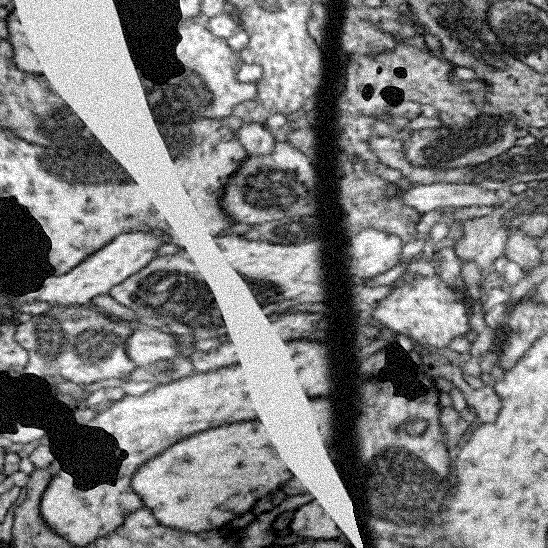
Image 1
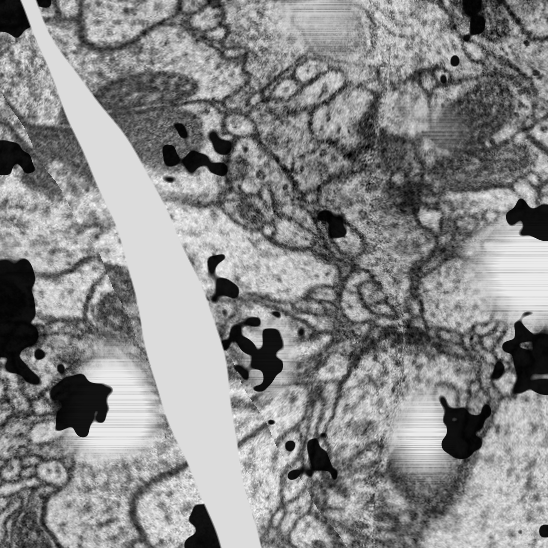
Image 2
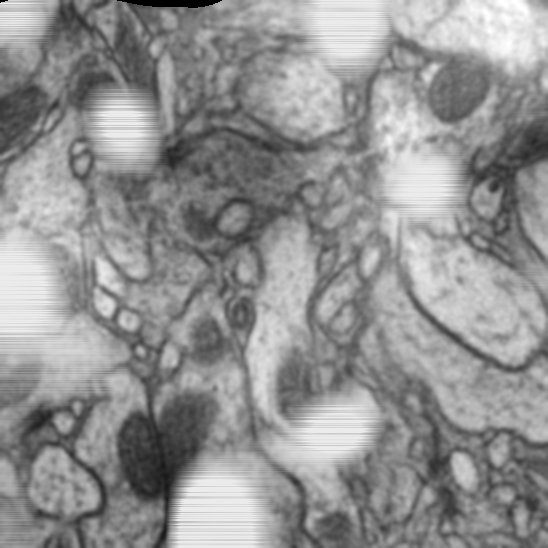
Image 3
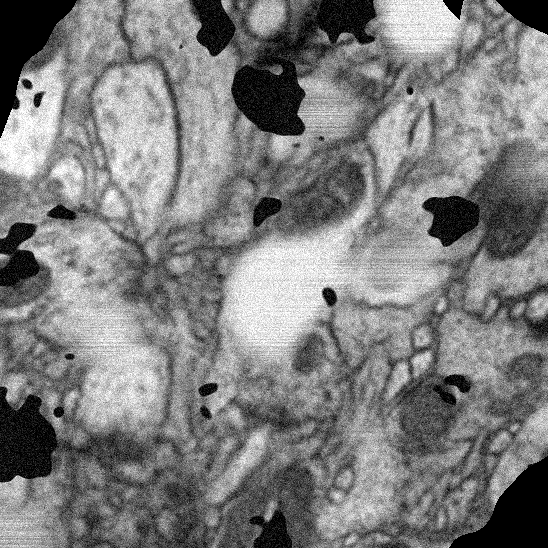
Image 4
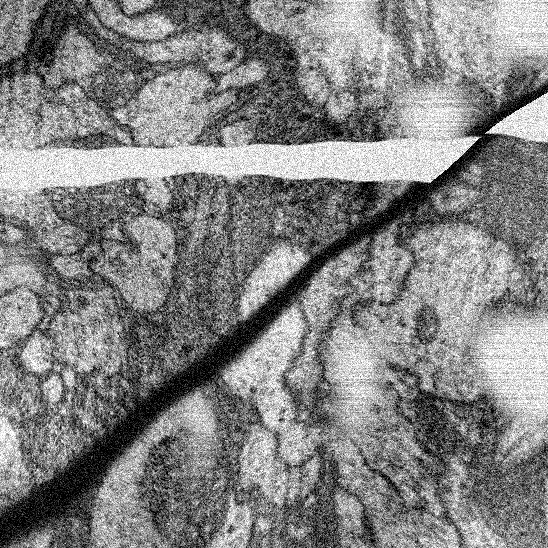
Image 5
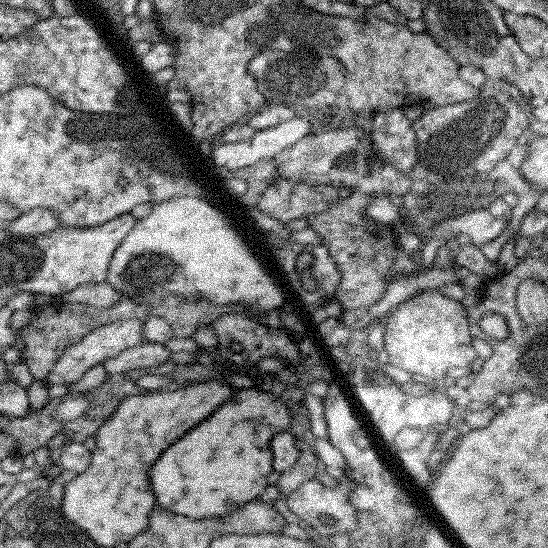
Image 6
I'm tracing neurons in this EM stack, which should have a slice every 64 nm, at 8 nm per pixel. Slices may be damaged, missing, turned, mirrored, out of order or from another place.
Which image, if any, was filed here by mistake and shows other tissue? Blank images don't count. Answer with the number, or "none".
5

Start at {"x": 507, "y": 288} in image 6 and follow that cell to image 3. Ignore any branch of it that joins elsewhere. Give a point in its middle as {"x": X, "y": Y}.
{"x": 271, "y": 8}

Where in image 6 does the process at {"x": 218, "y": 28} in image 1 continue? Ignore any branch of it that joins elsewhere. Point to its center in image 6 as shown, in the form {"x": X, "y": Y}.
{"x": 162, "y": 56}

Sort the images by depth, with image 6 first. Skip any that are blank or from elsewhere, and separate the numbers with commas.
6, 2, 3, 4, 1

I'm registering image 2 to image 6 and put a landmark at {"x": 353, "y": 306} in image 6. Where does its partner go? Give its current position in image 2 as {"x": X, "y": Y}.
{"x": 382, "y": 274}

